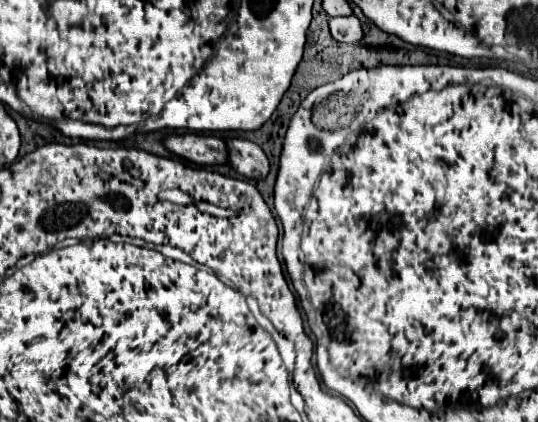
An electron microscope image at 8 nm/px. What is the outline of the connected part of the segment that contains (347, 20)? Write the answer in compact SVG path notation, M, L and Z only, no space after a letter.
M354 15L330 17L328 27L330 27L330 35L340 43L358 43L362 39L360 21Z

